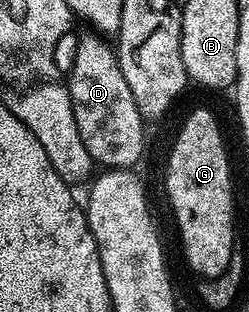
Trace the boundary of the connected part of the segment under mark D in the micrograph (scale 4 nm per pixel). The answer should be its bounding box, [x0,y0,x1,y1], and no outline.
[67,36,146,170]

